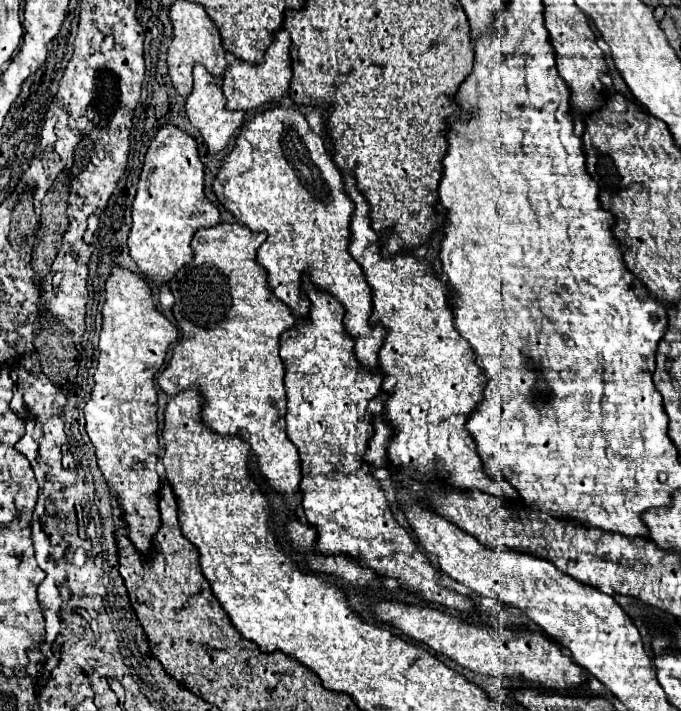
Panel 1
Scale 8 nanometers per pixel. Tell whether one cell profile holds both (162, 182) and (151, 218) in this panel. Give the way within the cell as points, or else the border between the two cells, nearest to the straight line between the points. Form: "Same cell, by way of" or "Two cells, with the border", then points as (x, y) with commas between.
Same cell, by way of (159, 202)

